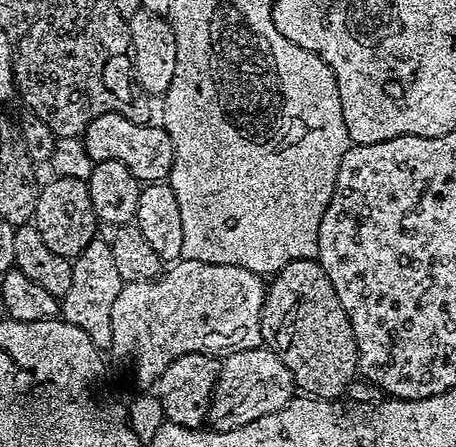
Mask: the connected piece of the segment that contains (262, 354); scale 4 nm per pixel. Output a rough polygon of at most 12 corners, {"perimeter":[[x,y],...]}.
{"perimeter":[[270,349],[239,350],[216,371],[208,422],[250,424],[298,387]]}

